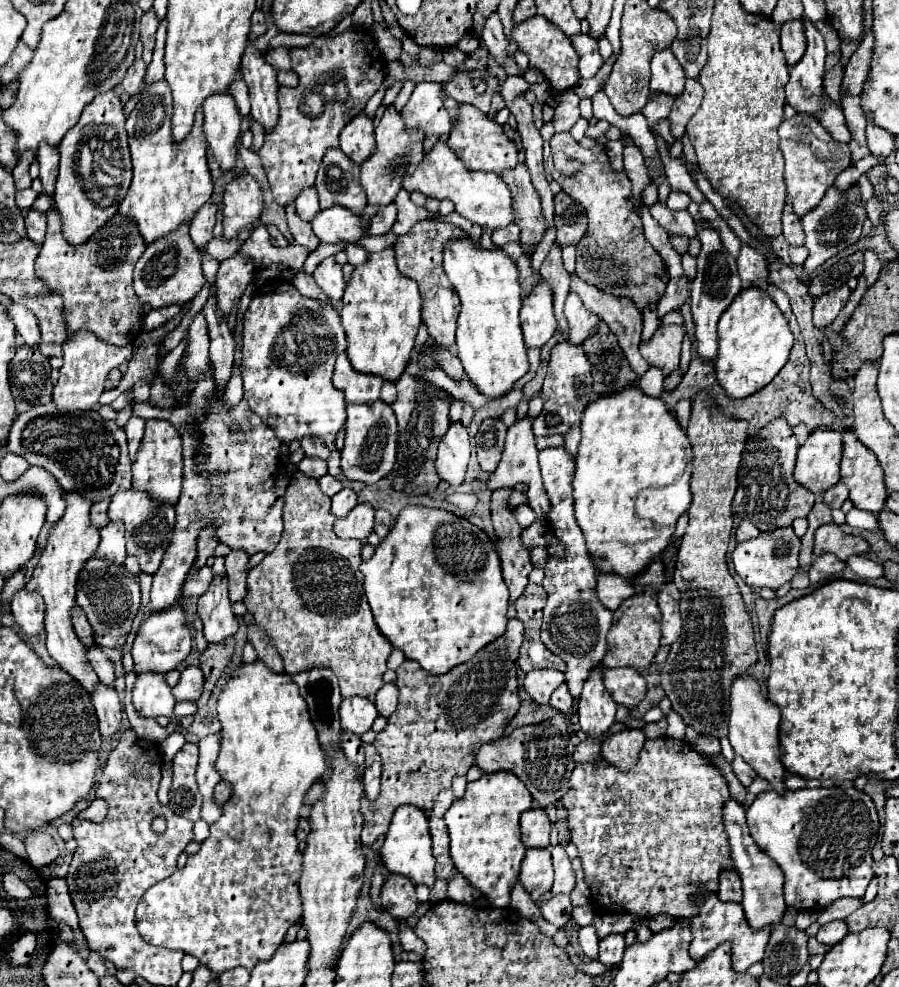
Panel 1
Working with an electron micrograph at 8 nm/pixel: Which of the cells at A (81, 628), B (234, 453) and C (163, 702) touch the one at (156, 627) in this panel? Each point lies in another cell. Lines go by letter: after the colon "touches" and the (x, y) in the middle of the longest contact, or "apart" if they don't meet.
A: apart
B: touches (165, 609)
C: touches (152, 673)

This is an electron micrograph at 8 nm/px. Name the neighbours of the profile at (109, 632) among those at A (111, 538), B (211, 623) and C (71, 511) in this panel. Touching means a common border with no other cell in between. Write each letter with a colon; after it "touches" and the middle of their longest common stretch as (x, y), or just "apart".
A: touches (108, 563)
B: apart
C: touches (78, 578)

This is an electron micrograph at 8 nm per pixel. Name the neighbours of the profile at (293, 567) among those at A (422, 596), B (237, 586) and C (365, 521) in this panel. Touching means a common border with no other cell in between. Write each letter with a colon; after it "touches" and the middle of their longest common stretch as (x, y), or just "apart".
A: touches (370, 607)
B: touches (246, 586)
C: touches (343, 537)

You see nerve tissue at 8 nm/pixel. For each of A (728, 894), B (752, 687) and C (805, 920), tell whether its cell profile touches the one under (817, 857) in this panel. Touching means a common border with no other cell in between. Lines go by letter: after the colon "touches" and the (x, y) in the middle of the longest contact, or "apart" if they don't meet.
A: apart
B: touches (778, 790)
C: touches (808, 909)

